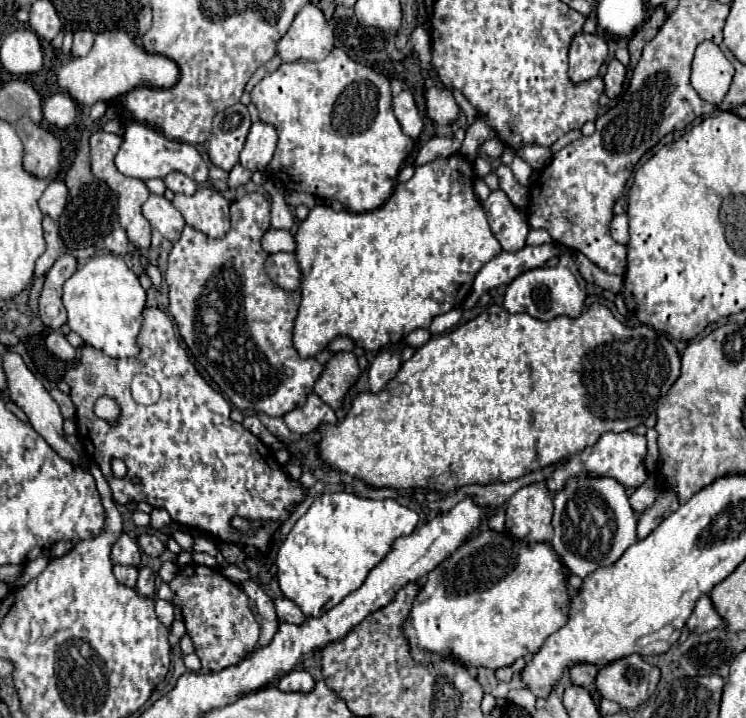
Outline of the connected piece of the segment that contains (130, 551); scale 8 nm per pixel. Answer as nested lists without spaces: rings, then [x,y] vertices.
[[[123,533],[123,535],[119,537],[119,541],[113,545],[111,561],[113,561],[113,563],[121,563],[121,565],[133,565],[133,567],[137,567],[137,565],[141,563],[137,543],[135,543],[129,535]]]

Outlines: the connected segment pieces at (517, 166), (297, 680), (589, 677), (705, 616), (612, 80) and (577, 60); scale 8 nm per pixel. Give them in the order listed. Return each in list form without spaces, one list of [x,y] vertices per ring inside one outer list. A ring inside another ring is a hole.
[[[515,157],[515,161],[511,163],[511,171],[513,171],[513,175],[519,179],[519,183],[523,183],[523,185],[529,183],[531,167],[529,167],[521,157]]]
[[[291,671],[279,679],[277,687],[287,693],[311,693],[315,687],[315,681],[307,671]]]
[[[577,663],[571,667],[571,681],[575,685],[581,685],[581,687],[591,687],[595,681],[597,669],[599,667],[591,665],[591,663]]]
[[[701,595],[699,601],[697,601],[697,605],[695,605],[695,609],[693,609],[693,615],[687,621],[687,627],[689,627],[689,631],[705,633],[705,631],[711,631],[711,629],[721,627],[723,623],[725,621],[717,613],[711,597],[709,595]]]
[[[611,59],[607,75],[603,79],[605,81],[605,93],[609,95],[609,99],[615,99],[615,97],[621,95],[623,83],[625,83],[625,75],[627,75],[627,69],[617,59]]]
[[[579,31],[569,47],[569,79],[579,85],[599,75],[599,67],[607,61],[607,43],[597,37]]]

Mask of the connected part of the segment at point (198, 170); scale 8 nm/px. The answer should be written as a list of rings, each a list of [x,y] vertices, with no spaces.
[[[133,121],[127,125],[123,133],[123,143],[115,155],[115,167],[123,175],[135,177],[141,181],[147,181],[153,177],[163,179],[171,171],[181,171],[187,177],[195,179],[197,183],[205,183],[209,179],[209,169],[193,145],[181,143],[181,141],[169,141],[161,133],[157,133],[153,127],[139,121]]]

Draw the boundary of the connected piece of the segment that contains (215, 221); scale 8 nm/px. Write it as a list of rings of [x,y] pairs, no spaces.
[[[201,187],[193,195],[177,193],[173,199],[173,205],[181,211],[187,225],[191,225],[193,229],[197,229],[209,237],[223,237],[229,231],[229,201],[217,189]]]

